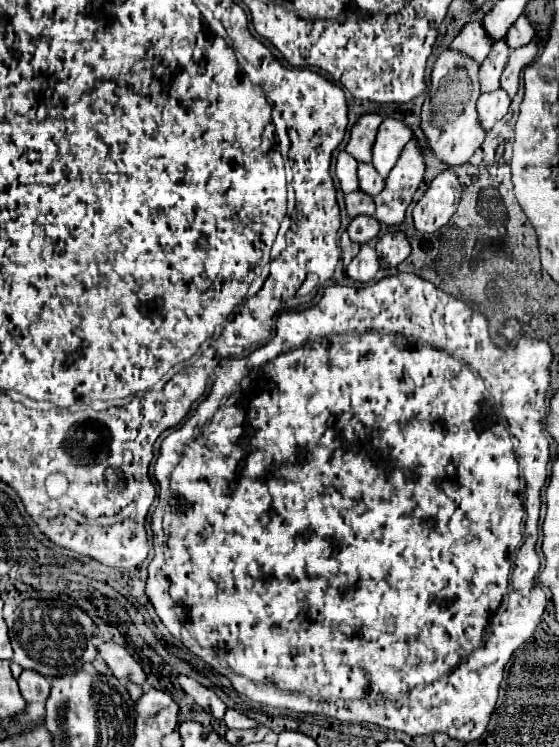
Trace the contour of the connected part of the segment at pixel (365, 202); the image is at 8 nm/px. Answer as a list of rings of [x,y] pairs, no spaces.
[[[356,190],[352,194],[346,194],[344,196],[344,204],[346,204],[346,212],[350,218],[356,218],[356,216],[374,216],[374,200],[370,196],[366,196],[364,192]]]

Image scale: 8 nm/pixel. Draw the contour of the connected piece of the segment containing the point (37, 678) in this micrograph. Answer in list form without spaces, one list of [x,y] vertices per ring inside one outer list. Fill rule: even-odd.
[[[22,670],[18,678],[18,686],[26,702],[46,702],[50,694],[50,680],[32,670]]]

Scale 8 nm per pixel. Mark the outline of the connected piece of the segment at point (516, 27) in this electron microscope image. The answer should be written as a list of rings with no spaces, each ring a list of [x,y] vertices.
[[[522,14],[510,28],[508,36],[506,36],[506,44],[510,50],[516,50],[518,46],[526,46],[530,40],[534,38],[534,30],[528,22],[528,18]]]

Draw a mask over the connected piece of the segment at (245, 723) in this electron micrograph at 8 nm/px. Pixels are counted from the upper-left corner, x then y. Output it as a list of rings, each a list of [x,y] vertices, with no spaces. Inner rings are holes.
[[[226,710],[226,716],[224,716],[224,722],[228,728],[238,728],[238,730],[244,730],[244,728],[256,728],[258,722],[236,712],[236,710]]]

